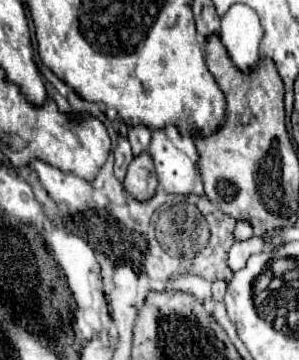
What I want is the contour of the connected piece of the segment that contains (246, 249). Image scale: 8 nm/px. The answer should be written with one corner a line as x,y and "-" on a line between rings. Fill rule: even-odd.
254,234
250,240
244,240
244,242
236,242
228,254
228,266
232,272
238,272
246,266
246,260
256,254
256,252
262,252
266,248
264,240
260,234

